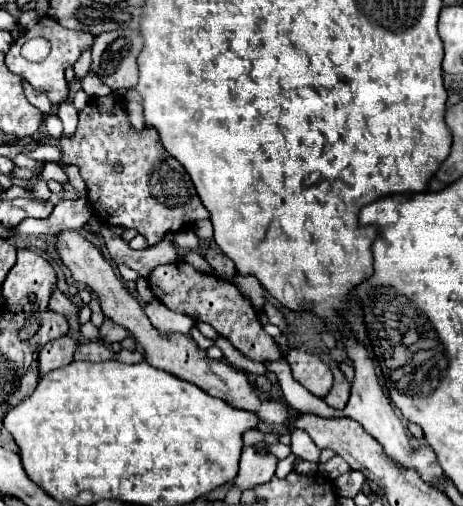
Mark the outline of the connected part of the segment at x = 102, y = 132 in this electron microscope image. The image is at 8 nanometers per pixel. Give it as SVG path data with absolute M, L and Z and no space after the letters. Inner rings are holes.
M112 92L110 96L100 96L96 100L90 100L88 106L84 110L80 110L80 122L78 122L78 128L74 134L62 136L62 138L42 134L40 144L52 144L52 146L60 148L60 152L62 152L60 166L76 164L80 168L80 176L86 182L88 200L92 204L94 216L102 224L134 228L138 234L142 234L146 238L148 246L154 246L160 240L164 240L164 236L168 232L176 234L180 230L190 228L196 220L208 218L208 210L202 206L184 166L166 152L166 148L162 146L160 136L154 128L144 128L140 132L134 130L134 126L128 120L128 110L124 106L124 100L116 92ZM114 166L122 166L122 172L114 172L112 170Z

